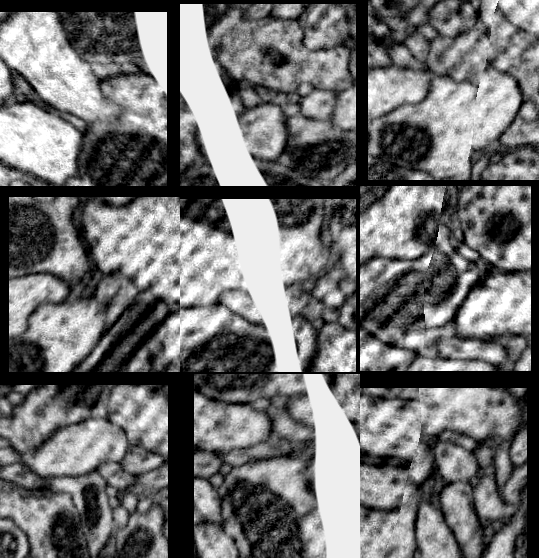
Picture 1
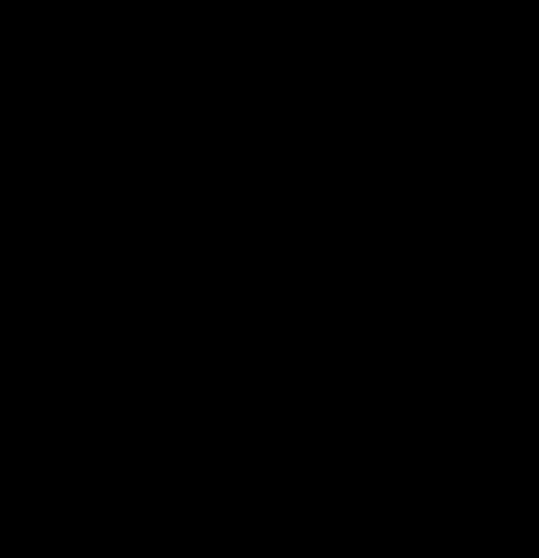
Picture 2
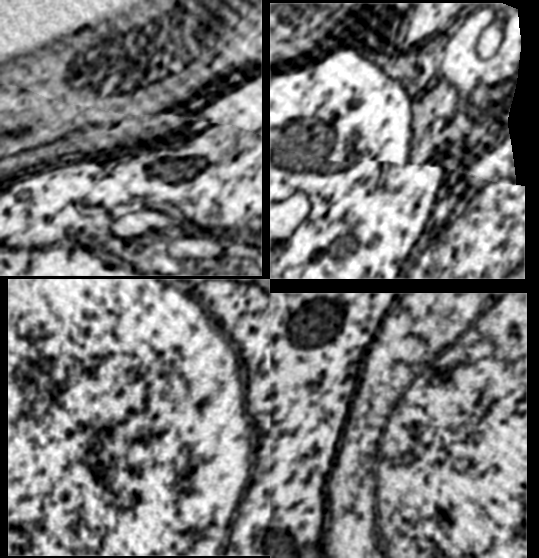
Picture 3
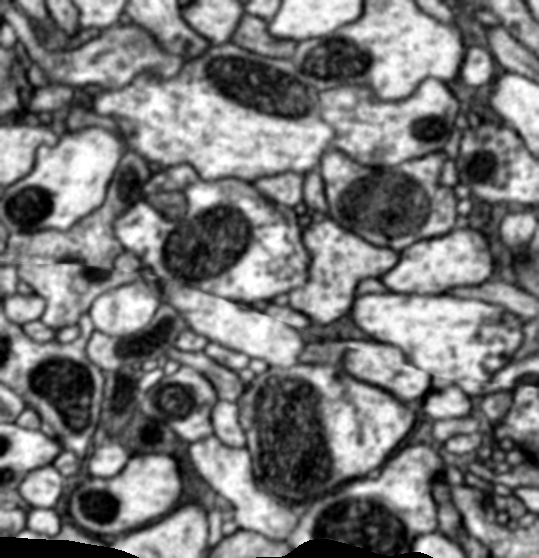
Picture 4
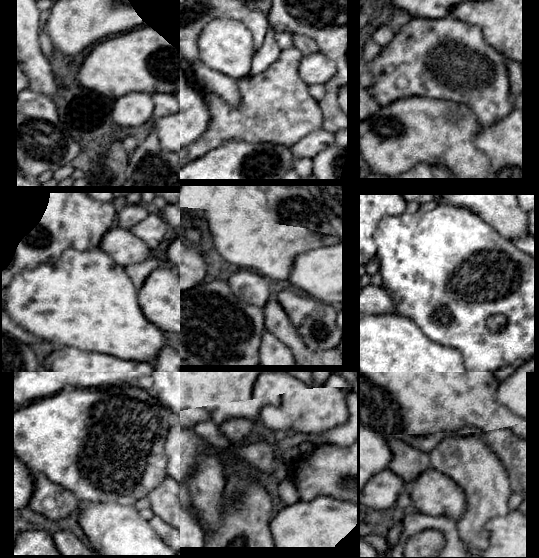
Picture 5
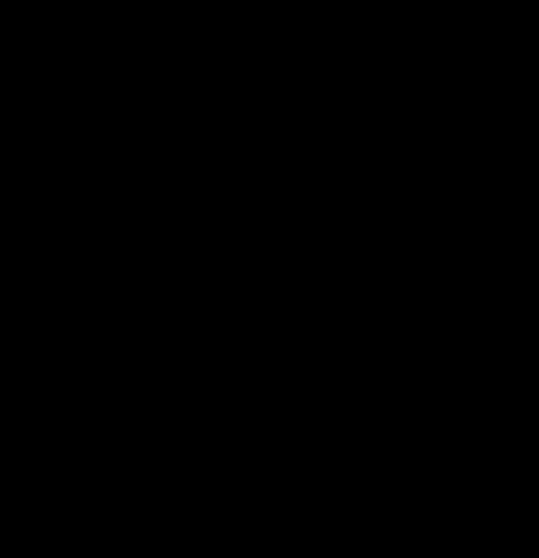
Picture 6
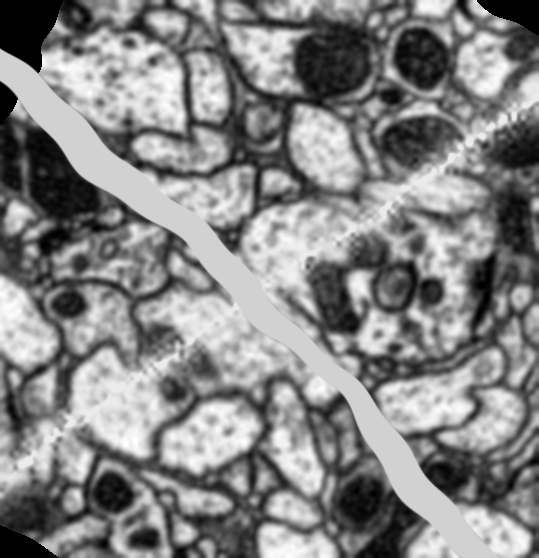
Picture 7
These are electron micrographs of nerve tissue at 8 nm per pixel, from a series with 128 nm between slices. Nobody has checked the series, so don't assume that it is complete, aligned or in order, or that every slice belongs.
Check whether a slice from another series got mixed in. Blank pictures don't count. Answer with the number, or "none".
3

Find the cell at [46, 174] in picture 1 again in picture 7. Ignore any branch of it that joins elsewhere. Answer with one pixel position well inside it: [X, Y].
[310, 557]

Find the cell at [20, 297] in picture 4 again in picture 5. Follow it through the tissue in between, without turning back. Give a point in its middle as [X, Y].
[319, 68]

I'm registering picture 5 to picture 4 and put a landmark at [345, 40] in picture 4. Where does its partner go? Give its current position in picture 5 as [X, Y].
[302, 234]

